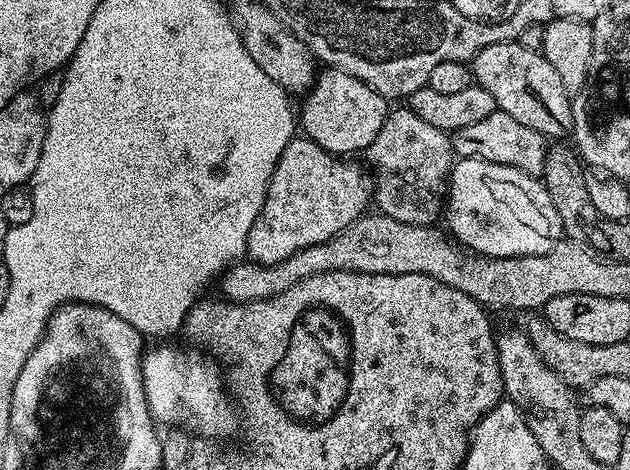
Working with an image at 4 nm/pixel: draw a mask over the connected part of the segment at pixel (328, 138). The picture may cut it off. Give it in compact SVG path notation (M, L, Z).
M337 67L321 70L317 74L316 82L308 90L308 94L303 96L301 103L304 104L301 107L299 104L298 107L298 123L303 134L307 138L313 139L322 150L341 157L355 156L355 151L367 152L368 146L374 141L374 137L378 137L378 129L382 129L390 110L389 100L374 89L370 89L368 83L358 81L358 77L340 71Z

